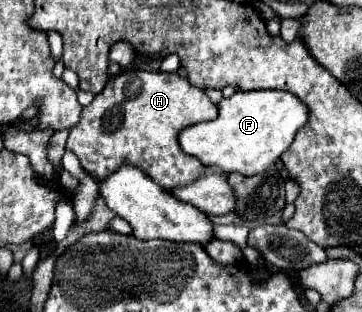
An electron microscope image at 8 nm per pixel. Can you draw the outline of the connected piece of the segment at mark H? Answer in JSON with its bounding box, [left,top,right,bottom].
[66,70,218,188]

